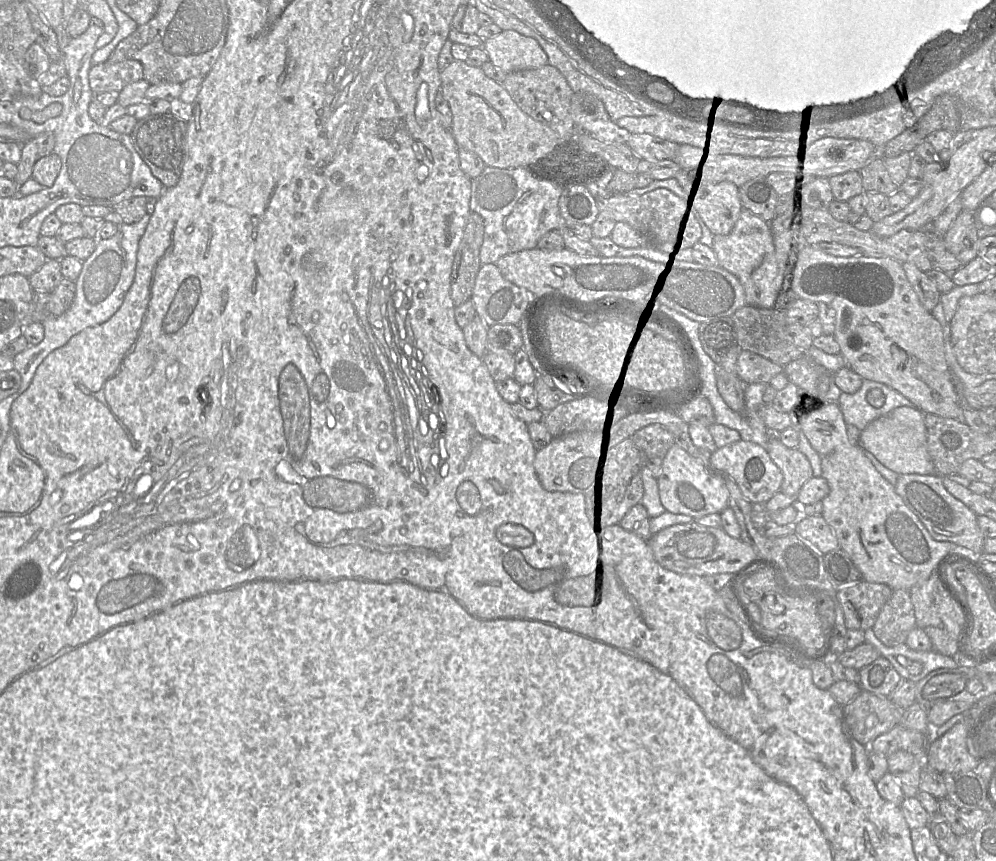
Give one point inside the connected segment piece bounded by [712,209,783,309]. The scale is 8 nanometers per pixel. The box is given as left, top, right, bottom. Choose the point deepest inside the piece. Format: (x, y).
(748, 252)

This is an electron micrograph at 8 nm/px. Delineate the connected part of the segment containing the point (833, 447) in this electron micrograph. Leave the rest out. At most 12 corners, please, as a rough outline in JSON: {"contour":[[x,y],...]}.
{"contour":[[837,403],[795,424],[821,516],[864,581],[910,590],[951,559],[848,440]]}

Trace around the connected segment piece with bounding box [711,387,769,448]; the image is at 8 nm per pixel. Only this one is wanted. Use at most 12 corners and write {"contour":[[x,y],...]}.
{"contour":[[721,397],[711,403],[717,424],[736,430],[742,440],[766,447],[768,433],[752,429],[747,418]]}

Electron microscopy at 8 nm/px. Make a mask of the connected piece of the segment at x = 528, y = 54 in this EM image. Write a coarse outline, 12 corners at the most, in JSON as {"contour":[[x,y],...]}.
{"contour":[[513,30],[484,40],[489,61],[504,73],[548,64],[539,43]]}

